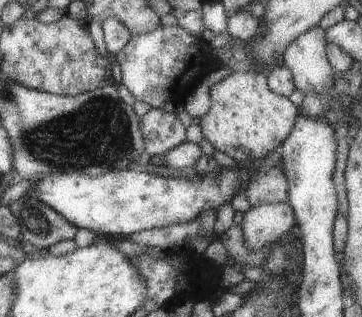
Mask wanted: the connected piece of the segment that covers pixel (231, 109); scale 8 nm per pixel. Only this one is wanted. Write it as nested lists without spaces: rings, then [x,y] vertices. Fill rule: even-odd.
[[[232,71],[221,82],[215,83],[210,88],[211,106],[208,114],[199,118],[199,125],[204,138],[209,140],[215,150],[231,157],[238,166],[249,166],[255,164],[269,153],[279,149],[283,141],[293,128],[297,118],[298,107],[289,97],[273,92],[268,85],[268,75],[255,71]]]

